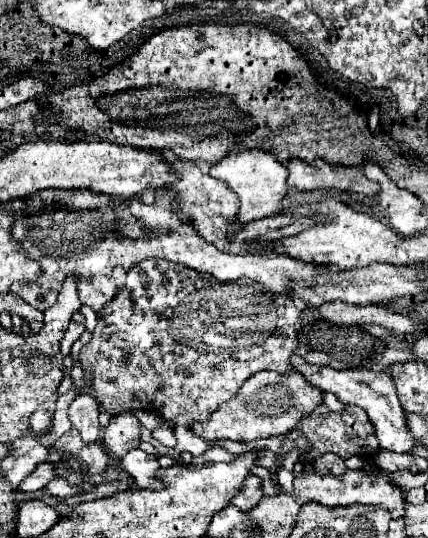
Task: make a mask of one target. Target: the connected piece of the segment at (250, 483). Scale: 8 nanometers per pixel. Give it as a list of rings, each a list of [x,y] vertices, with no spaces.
[[[248,475],[248,479],[244,481],[244,491],[240,491],[236,499],[232,499],[232,505],[240,507],[242,511],[250,511],[252,507],[256,507],[260,497],[262,497],[262,479],[256,475]]]

